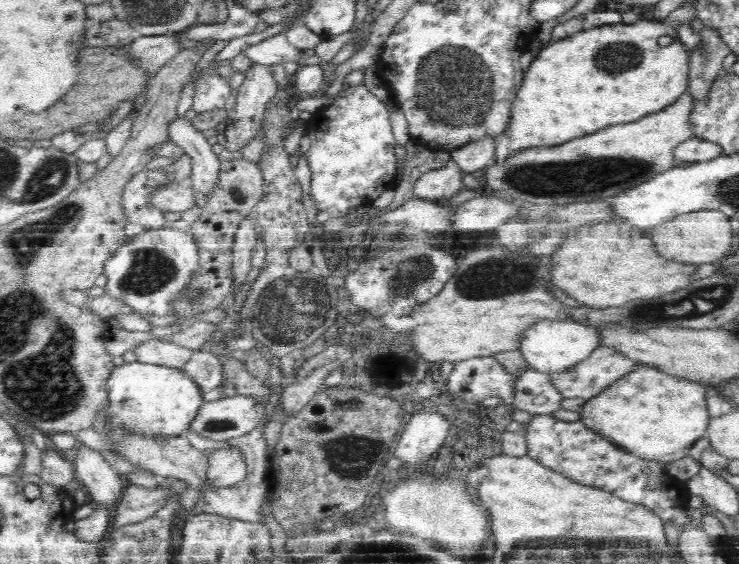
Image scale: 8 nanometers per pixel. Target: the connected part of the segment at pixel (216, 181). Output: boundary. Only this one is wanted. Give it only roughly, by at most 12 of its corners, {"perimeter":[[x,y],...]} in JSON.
{"perimeter":[[176,118],[171,140],[192,156],[190,187],[212,198],[221,160],[192,121]]}

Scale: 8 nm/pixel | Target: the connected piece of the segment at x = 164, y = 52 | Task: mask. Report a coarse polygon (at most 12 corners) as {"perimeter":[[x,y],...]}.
{"perimeter":[[136,35],[130,51],[151,77],[171,58],[216,41]]}

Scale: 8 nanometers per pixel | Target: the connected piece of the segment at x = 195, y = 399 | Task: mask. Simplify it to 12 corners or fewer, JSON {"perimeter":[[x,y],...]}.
{"perimeter":[[140,360],[105,388],[119,424],[188,431],[205,393],[186,369]]}

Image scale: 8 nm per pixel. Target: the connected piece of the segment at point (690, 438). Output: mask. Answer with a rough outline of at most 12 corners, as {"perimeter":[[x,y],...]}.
{"perimeter":[[643,365],[580,420],[663,465],[713,420],[710,387]]}

